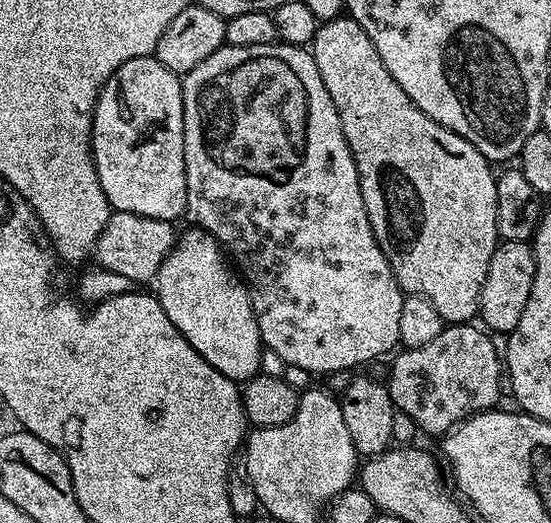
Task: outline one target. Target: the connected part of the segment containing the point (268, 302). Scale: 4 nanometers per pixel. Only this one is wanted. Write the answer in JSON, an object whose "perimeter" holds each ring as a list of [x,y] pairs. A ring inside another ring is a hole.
{"perimeter":[[[279,40],[272,44],[256,44],[256,48],[236,48],[235,46],[223,45],[216,52],[212,52],[212,56],[208,56],[208,60],[196,64],[196,68],[192,68],[182,78],[182,99],[184,100],[184,168],[186,169],[186,214],[191,218],[193,225],[200,230],[206,230],[214,237],[219,244],[222,245],[223,251],[232,259],[233,265],[236,267],[237,273],[244,279],[252,300],[252,308],[256,316],[256,324],[260,328],[260,336],[262,337],[262,345],[267,351],[270,350],[281,361],[280,363],[287,366],[295,365],[299,370],[317,376],[331,376],[342,371],[353,371],[353,366],[362,366],[365,362],[370,362],[373,358],[378,358],[381,354],[389,355],[391,351],[399,345],[398,337],[400,336],[400,308],[404,291],[398,287],[396,276],[392,272],[392,268],[388,264],[388,260],[384,256],[384,252],[380,252],[380,248],[376,244],[376,236],[372,232],[372,224],[368,224],[368,212],[364,208],[364,196],[360,192],[360,180],[356,172],[356,164],[352,160],[352,152],[348,148],[348,144],[344,140],[344,132],[340,128],[340,116],[336,112],[336,104],[332,104],[332,96],[328,96],[328,88],[324,88],[324,80],[320,80],[320,68],[316,68],[316,60],[313,53],[309,49],[300,46],[287,46],[285,42]]]}

